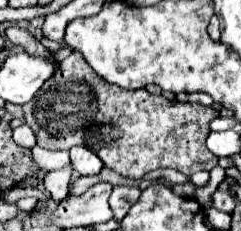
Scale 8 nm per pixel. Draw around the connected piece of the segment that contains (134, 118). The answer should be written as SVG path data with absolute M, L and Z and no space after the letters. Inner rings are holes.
M72 51L72 53L70 53L70 57L60 65L60 71L58 71L56 75L52 75L52 77L40 87L40 91L34 95L34 99L28 101L22 109L24 109L26 123L28 123L28 125L32 127L32 131L36 133L36 141L38 141L40 147L46 147L46 149L68 149L68 147L72 145L72 141L74 141L74 143L80 141L80 143L84 143L84 145L92 145L92 149L100 155L100 159L104 161L106 167L110 167L110 169L114 169L114 171L118 171L120 175L130 177L130 179L142 179L146 173L150 173L150 171L154 171L154 169L158 169L158 167L172 167L172 169L184 173L186 177L192 177L192 175L198 173L198 171L210 171L212 167L218 165L218 157L216 157L212 151L208 151L208 147L206 147L206 137L208 137L208 133L210 133L210 121L216 119L216 117L220 115L218 109L214 109L214 107L206 107L206 105L200 105L200 103L168 101L164 95L152 95L152 93L148 93L146 89L138 89L138 91L120 89L120 87L116 87L116 85L104 81L94 69L90 69L90 65L88 65L86 59L82 57L82 53L78 53L78 51ZM72 129L82 129L82 133L78 135L78 139L72 139L72 141L70 141L70 139L66 139L66 135L68 135L68 131L72 131Z

